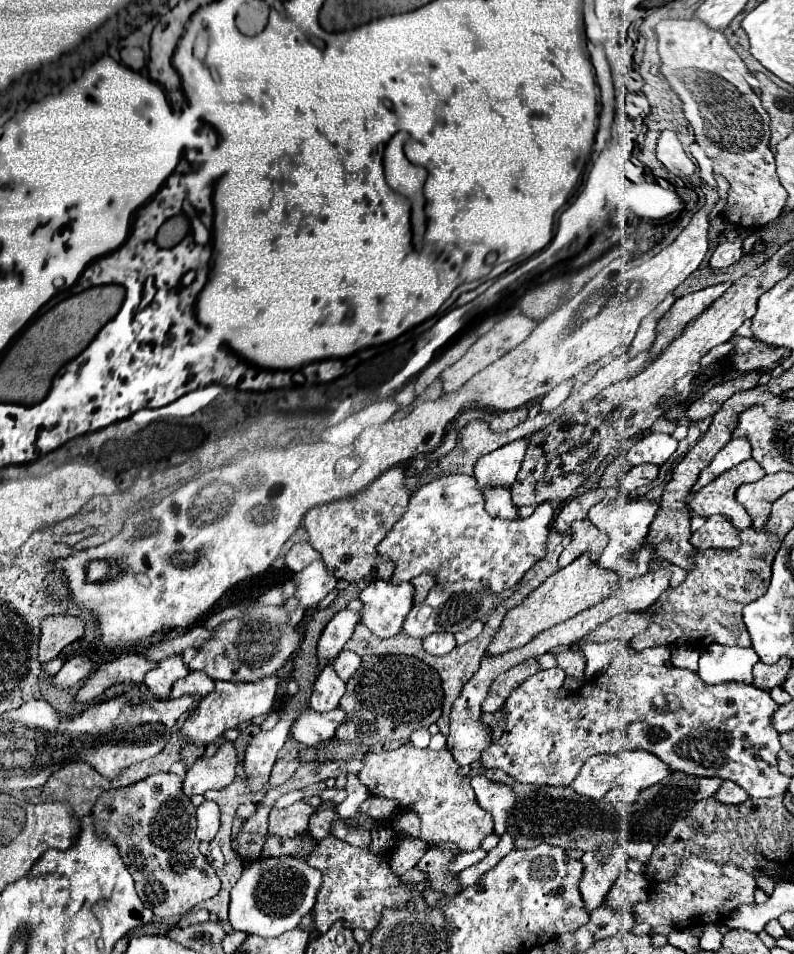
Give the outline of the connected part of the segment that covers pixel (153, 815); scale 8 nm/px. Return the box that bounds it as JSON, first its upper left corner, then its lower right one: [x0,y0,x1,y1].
[93,771,221,917]

